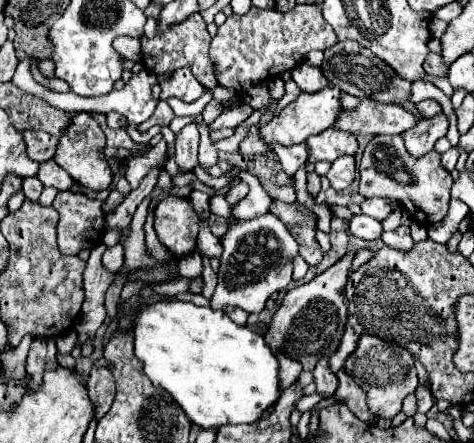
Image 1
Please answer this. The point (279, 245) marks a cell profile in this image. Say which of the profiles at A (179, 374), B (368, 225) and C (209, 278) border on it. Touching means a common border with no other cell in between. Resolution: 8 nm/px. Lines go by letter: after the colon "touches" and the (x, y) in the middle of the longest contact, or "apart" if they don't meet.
A: touches (216, 309)
B: apart
C: touches (215, 287)

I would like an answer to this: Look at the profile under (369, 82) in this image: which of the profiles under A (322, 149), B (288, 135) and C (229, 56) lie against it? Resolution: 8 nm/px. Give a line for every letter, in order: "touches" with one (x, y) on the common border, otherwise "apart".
A: apart
B: touches (335, 86)
C: touches (330, 46)

